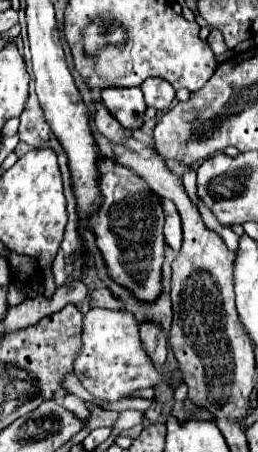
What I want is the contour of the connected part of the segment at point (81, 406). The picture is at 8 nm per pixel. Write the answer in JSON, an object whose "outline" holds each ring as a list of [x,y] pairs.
{"outline":[[[67,396],[67,398],[63,398],[63,406],[67,408],[67,410],[73,410],[73,414],[79,414],[79,418],[85,418],[85,416],[89,416],[89,408],[85,406],[85,402],[81,400],[81,398],[75,398],[75,396]]]}

